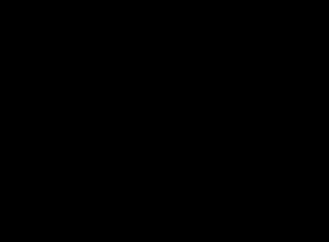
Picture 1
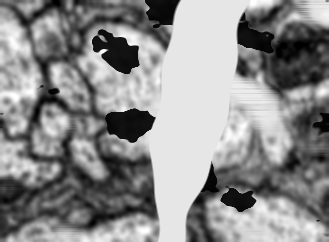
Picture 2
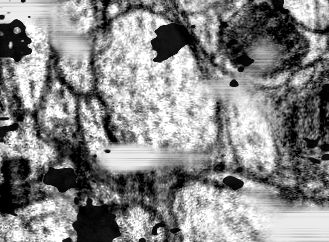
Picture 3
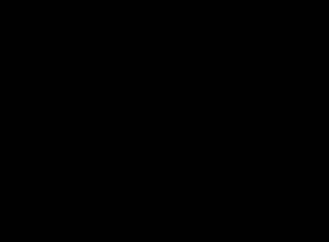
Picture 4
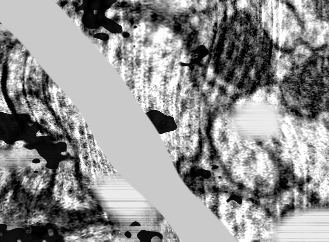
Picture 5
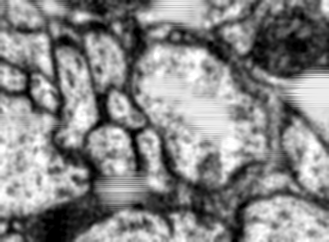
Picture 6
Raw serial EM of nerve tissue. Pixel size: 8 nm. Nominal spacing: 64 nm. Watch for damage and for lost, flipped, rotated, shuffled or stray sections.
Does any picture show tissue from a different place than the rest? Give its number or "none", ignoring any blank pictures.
none

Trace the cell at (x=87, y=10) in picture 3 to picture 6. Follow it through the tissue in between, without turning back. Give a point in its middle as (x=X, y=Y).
(x=107, y=61)

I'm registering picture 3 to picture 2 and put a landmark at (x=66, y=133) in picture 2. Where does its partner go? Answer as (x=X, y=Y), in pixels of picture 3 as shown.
(x=71, y=111)

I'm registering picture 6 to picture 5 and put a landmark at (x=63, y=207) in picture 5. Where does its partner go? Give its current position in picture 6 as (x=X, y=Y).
(x=152, y=187)

